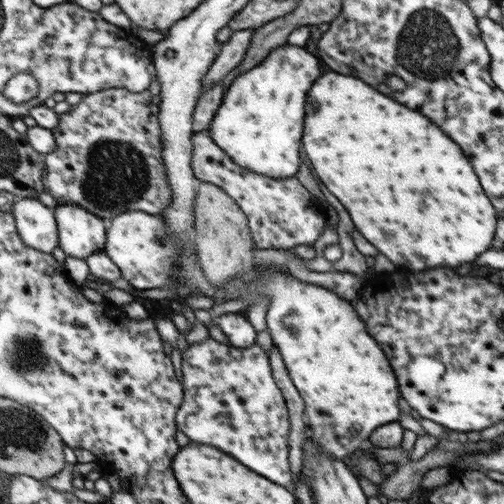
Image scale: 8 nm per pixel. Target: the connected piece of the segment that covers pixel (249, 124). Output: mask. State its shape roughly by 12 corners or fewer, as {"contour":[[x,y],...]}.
{"contour":[[282,45],[238,74],[206,132],[244,170],[292,178],[322,74]]}

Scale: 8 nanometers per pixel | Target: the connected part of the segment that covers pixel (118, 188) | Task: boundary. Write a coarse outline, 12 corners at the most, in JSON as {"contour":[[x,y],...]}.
{"contour":[[148,89],[58,115],[42,183],[110,220],[172,201]]}

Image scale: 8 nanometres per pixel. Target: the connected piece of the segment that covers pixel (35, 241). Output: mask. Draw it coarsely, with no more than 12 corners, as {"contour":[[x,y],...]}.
{"contour":[[19,198],[11,214],[24,245],[58,247],[51,208]]}

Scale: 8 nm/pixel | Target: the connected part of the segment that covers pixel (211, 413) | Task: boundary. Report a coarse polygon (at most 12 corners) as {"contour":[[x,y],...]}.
{"contour":[[181,349],[177,430],[290,486],[269,354]]}

